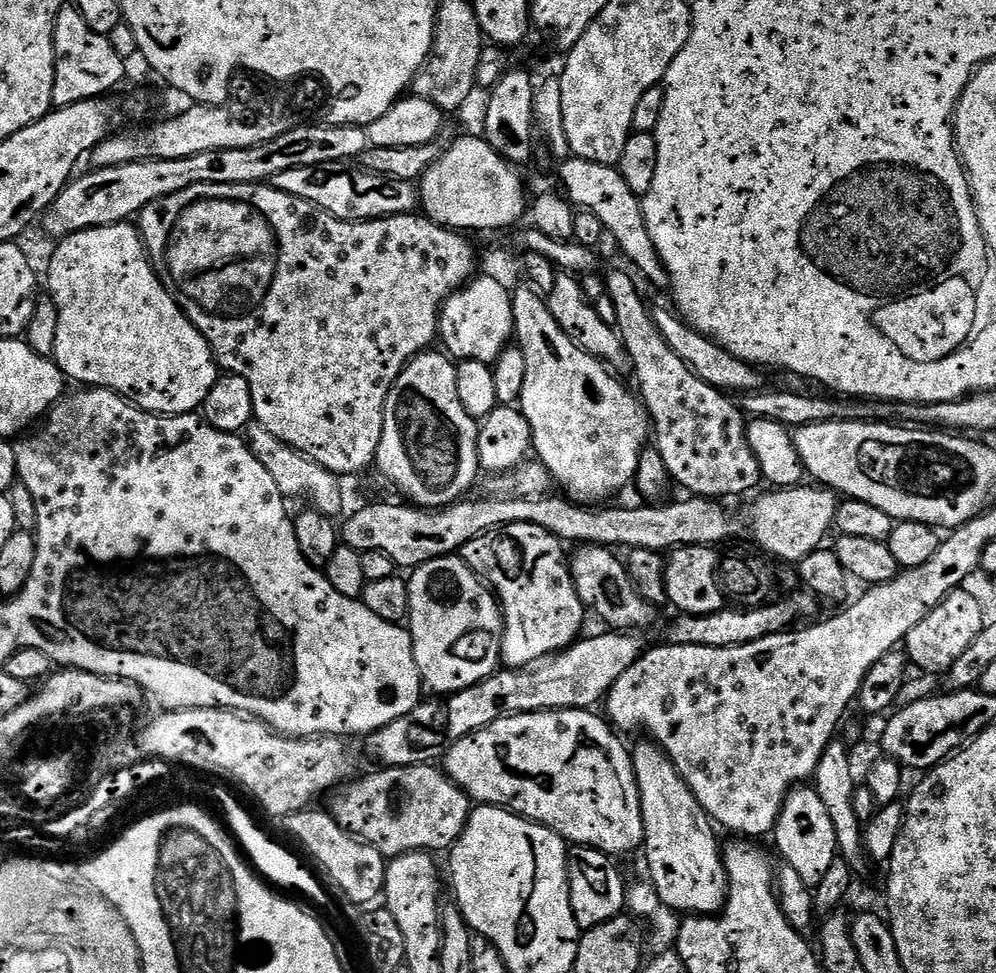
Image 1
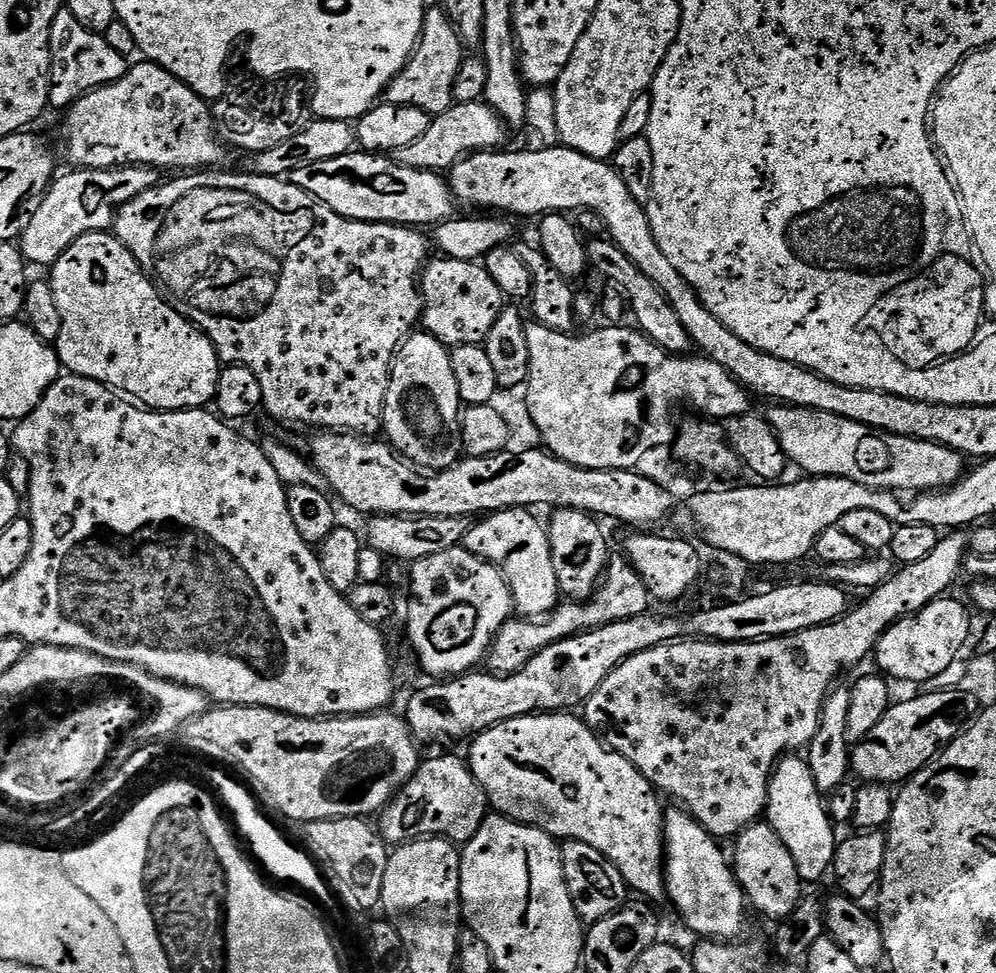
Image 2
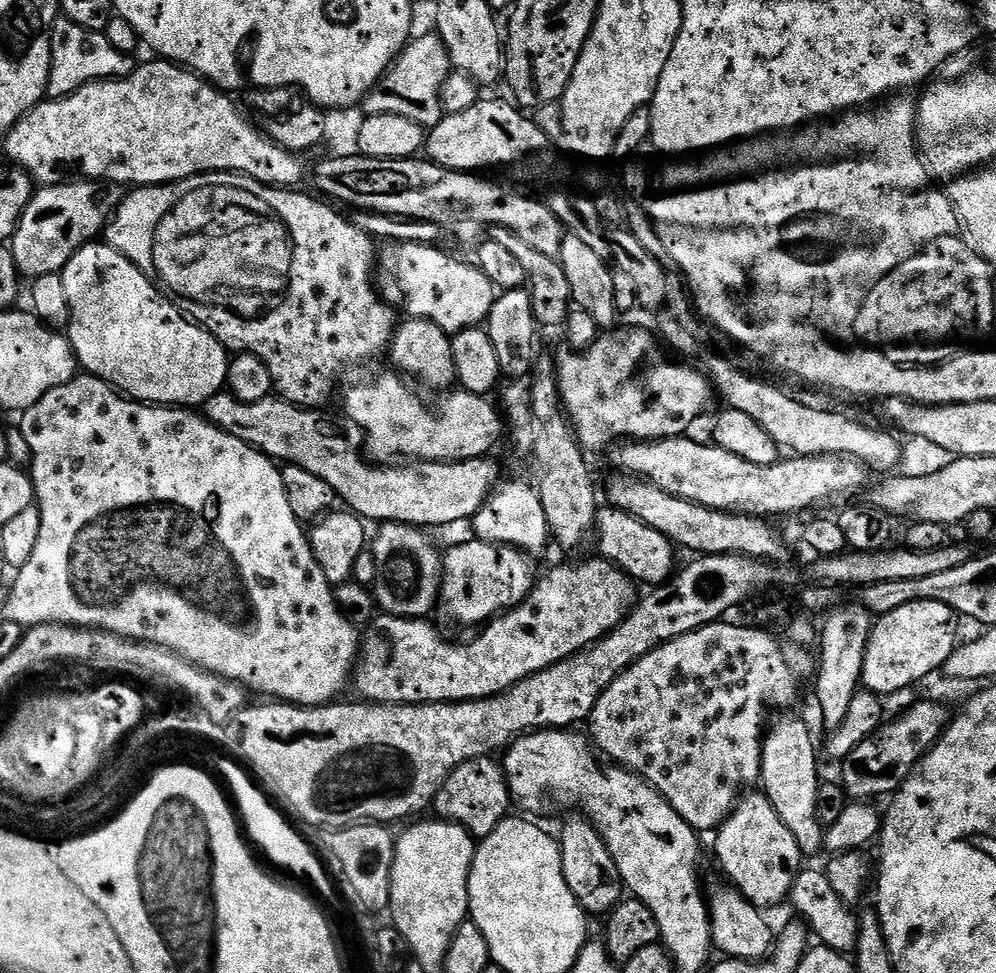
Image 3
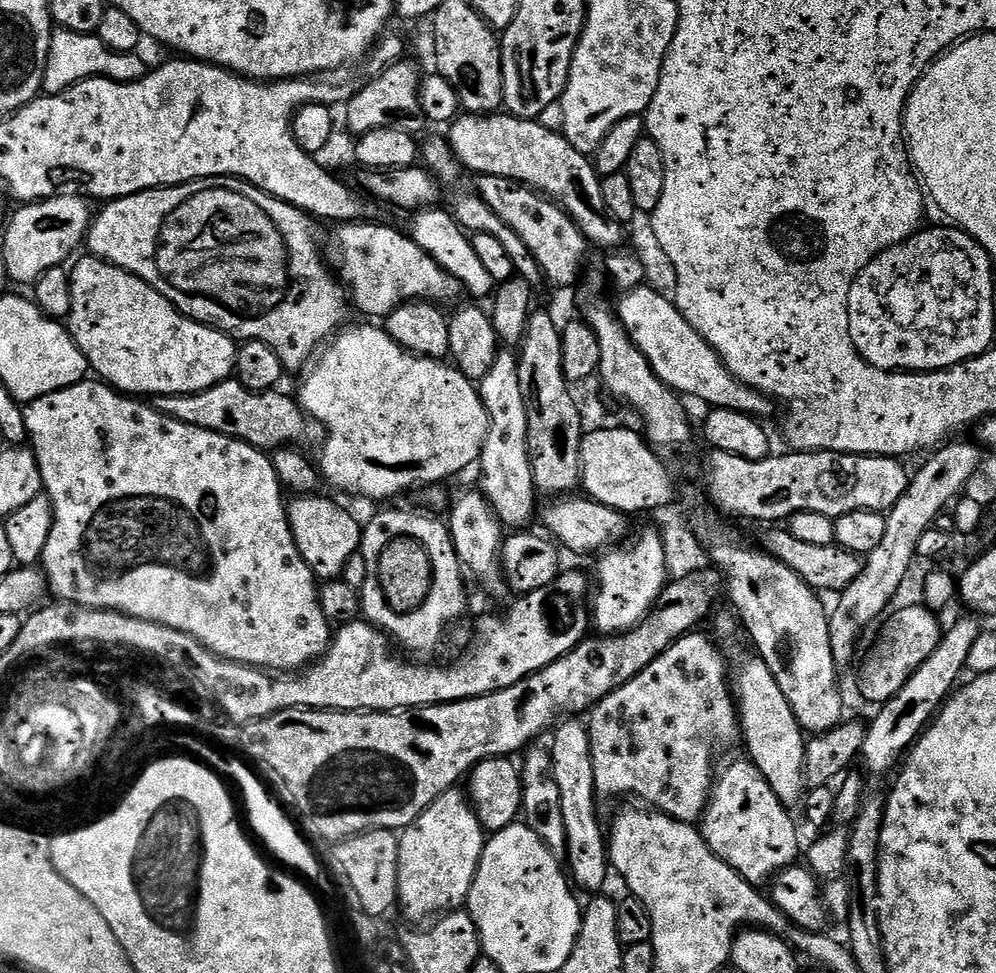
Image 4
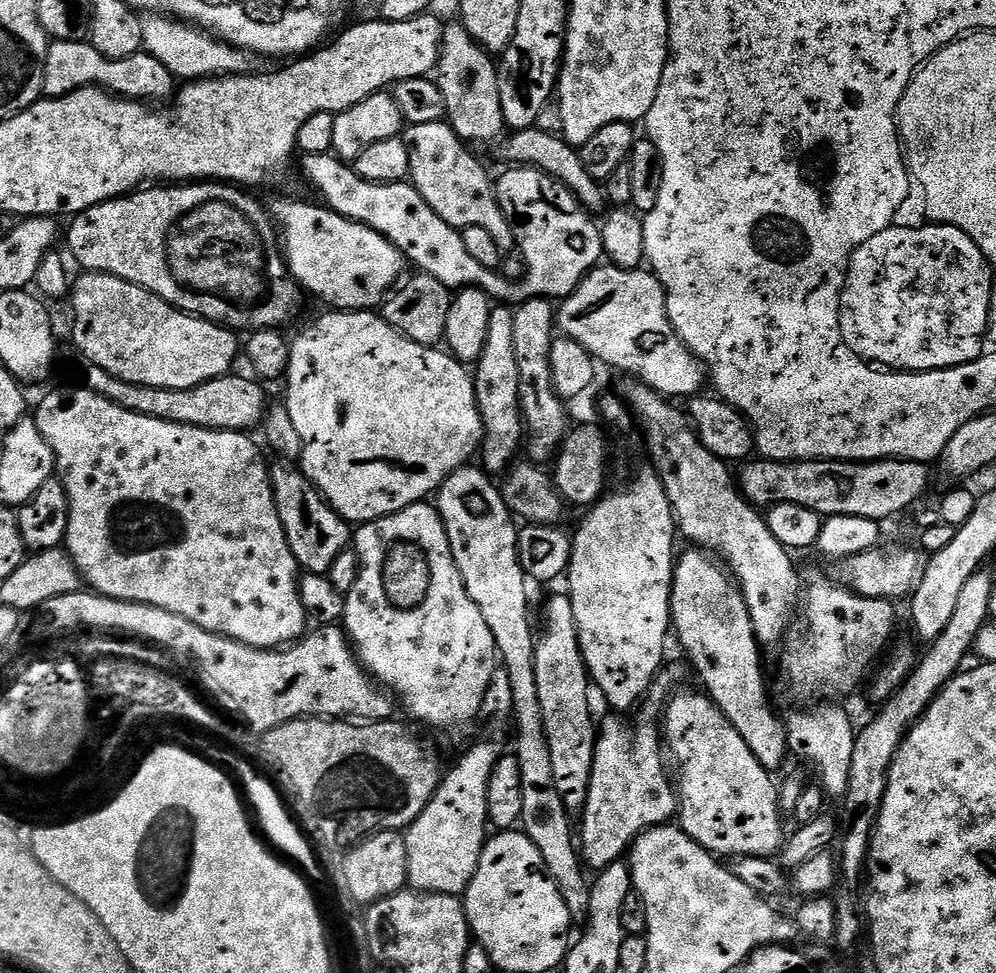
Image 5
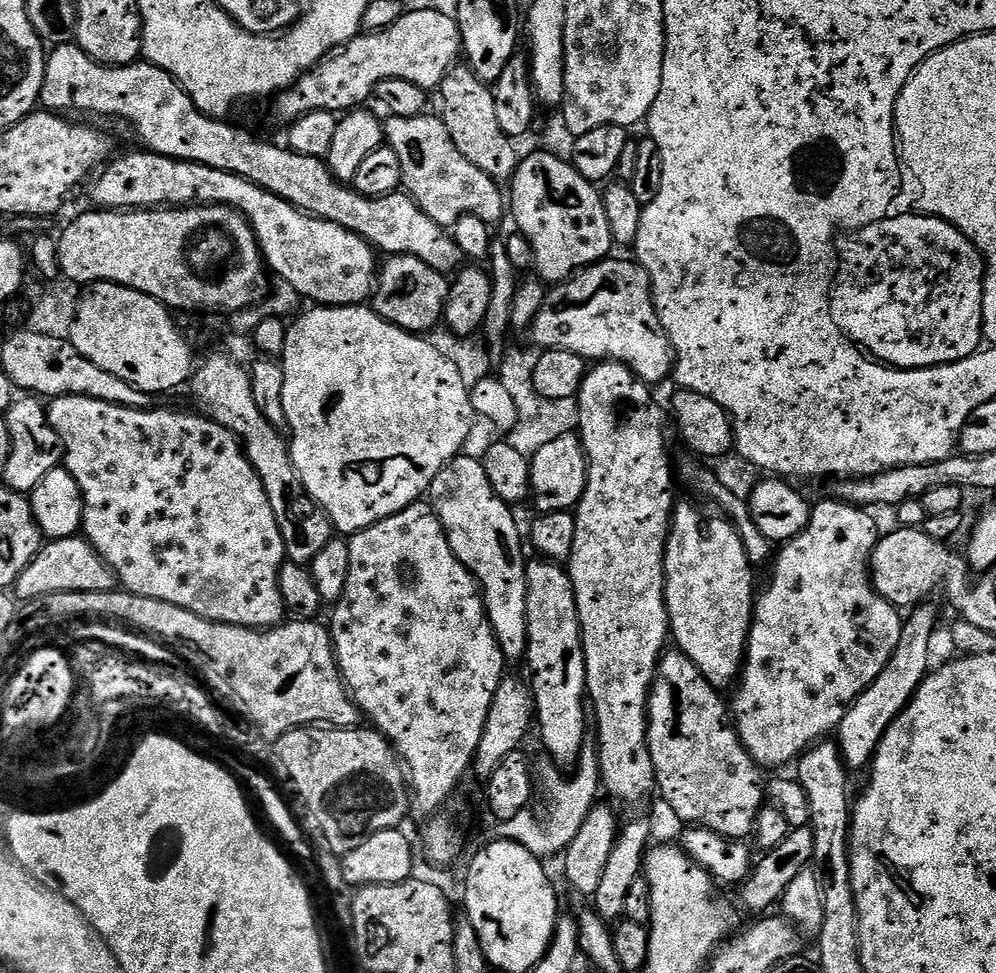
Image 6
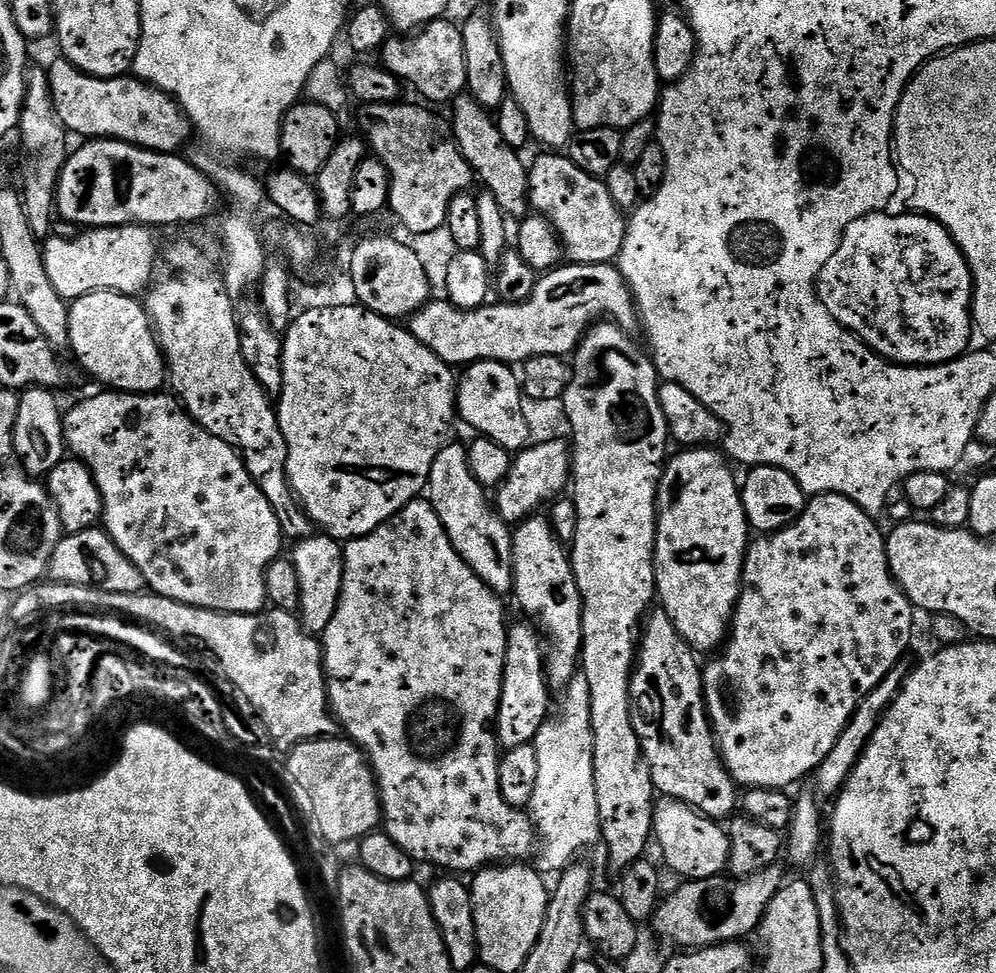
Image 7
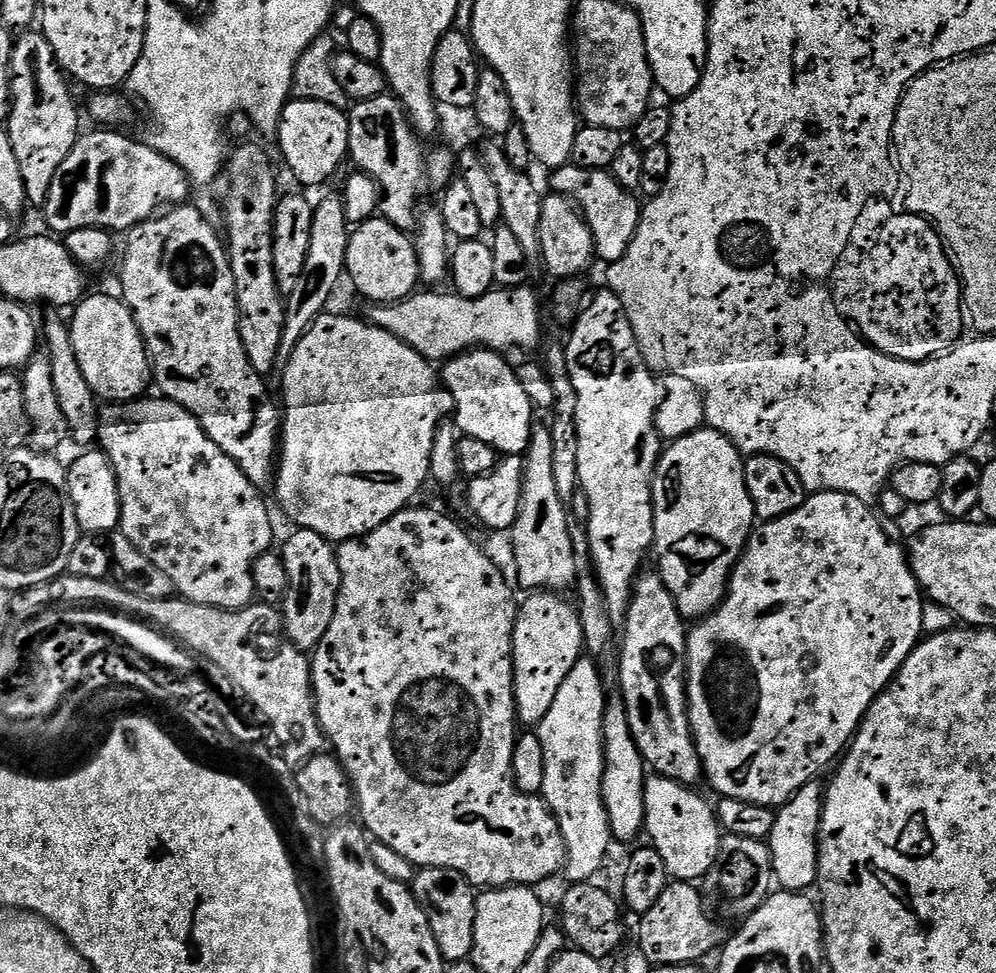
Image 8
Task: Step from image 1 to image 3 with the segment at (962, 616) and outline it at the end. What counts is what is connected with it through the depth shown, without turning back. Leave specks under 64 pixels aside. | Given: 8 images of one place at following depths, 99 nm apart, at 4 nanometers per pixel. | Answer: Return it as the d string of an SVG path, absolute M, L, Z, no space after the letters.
M915 600L879 617L868 637L861 685L869 693L886 698L943 669L960 640L952 623L955 618L952 608L933 600Z

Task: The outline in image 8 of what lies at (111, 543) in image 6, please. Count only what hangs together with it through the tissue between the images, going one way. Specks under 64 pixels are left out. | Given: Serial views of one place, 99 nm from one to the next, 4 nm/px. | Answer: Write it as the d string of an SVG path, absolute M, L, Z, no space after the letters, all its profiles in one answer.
M167 398L148 399L113 403L98 416L98 448L108 455L118 482L118 530L166 574L183 599L225 610L247 608L256 594L252 577L254 562L273 547L272 516L267 502L260 497L261 489L255 488L185 408Z

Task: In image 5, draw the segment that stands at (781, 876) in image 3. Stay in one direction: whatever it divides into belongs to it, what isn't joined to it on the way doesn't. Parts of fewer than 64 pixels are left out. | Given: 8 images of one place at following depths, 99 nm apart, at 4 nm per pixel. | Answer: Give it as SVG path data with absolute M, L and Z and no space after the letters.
M700 690L679 692L671 697L662 716L662 744L670 753L671 763L672 760L676 763L674 776L678 781L679 827L684 829L691 840L701 844L717 858L775 857L786 840L786 831L780 825L780 796L772 781L773 773L763 768L758 758L754 758L750 746L746 746L746 738L734 730L732 723L707 694Z

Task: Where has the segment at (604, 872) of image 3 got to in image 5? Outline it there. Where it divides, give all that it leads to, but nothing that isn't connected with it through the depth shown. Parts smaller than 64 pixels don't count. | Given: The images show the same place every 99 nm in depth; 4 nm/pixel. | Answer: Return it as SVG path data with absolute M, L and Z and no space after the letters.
M566 594L552 596L544 608L544 633L539 633L534 654L534 678L538 686L538 702L542 706L542 718L546 730L546 742L550 746L550 763L554 770L554 786L558 786L558 794L562 794L562 802L569 813L583 813L584 803L588 797L592 763L596 753L597 721L592 721L592 704L588 701L590 677L584 664L584 655L578 642L578 630L574 622L574 606L572 599Z

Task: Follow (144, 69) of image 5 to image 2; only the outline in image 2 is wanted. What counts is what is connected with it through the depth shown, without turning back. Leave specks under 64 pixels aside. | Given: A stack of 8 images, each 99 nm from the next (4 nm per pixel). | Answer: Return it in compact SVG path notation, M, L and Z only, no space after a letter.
M62 10L56 15L56 24L50 30L50 46L52 47L52 74L48 90L48 102L54 109L67 110L76 101L95 88L118 82L127 74L130 64L110 42L99 32L86 30L74 14Z

